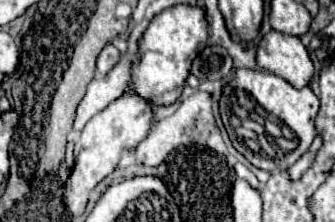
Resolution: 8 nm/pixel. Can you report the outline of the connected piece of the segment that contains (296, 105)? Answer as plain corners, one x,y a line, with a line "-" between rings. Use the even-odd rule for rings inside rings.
237,70
235,80
229,82
221,96
219,112
237,152
241,152
255,168
285,172
305,154
317,134
315,118
319,100
311,88
295,90
283,78
265,70
-
249,98
255,106
249,106
-
257,106
261,108
259,114
255,114

